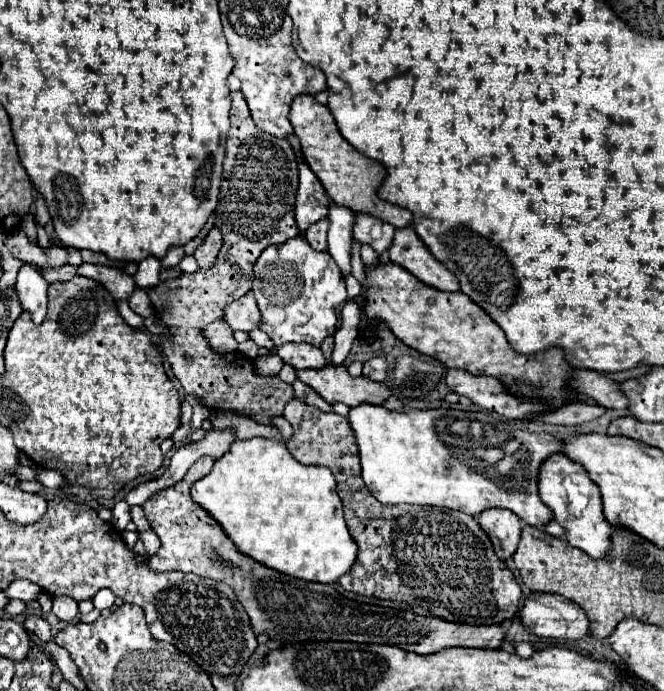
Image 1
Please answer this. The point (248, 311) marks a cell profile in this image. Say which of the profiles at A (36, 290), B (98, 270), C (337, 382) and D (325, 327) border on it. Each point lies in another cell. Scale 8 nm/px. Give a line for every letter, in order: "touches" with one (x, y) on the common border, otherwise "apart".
A: apart
B: apart
C: apart
D: touches (256, 308)

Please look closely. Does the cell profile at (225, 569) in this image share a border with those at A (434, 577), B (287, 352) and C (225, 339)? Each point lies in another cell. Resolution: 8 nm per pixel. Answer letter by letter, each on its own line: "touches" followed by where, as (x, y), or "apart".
A: touches (465, 623)
B: apart
C: apart

